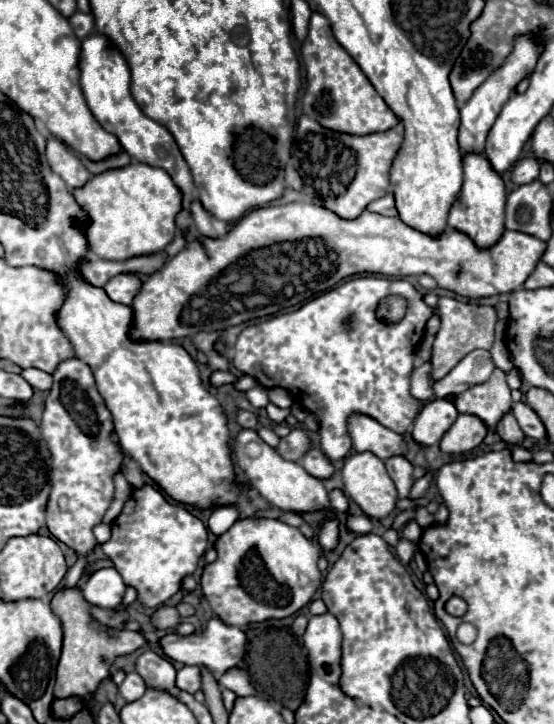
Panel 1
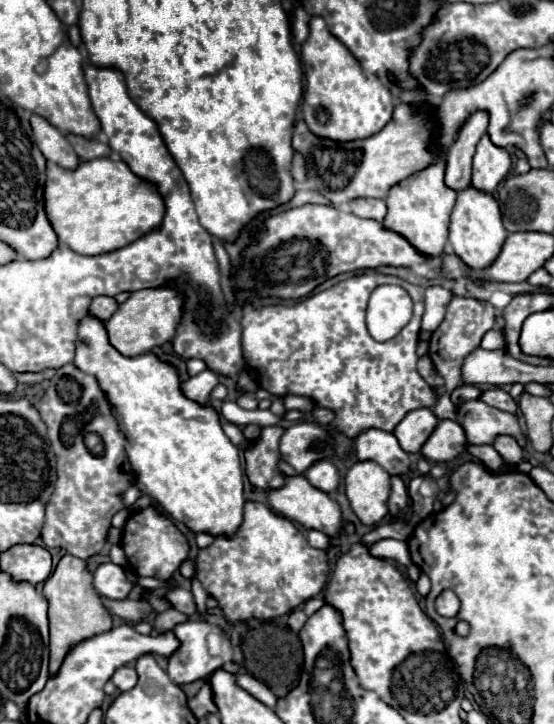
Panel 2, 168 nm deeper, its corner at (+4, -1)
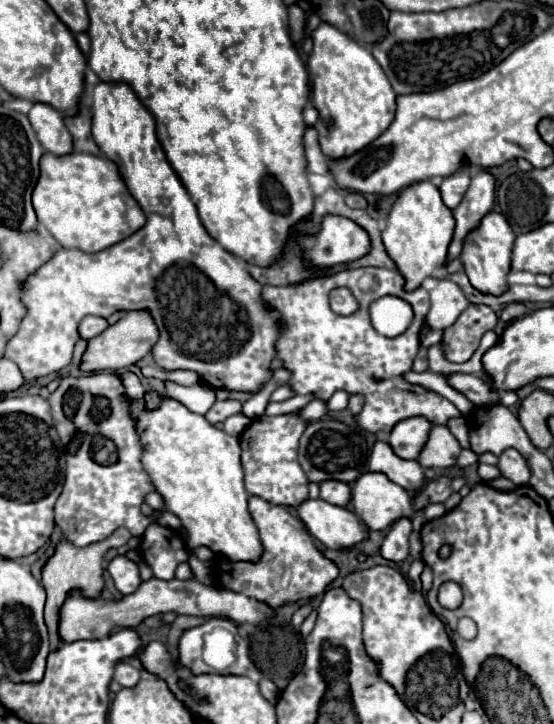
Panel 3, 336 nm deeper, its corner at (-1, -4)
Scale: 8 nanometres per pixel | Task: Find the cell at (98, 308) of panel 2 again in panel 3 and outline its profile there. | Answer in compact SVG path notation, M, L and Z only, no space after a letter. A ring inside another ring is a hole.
M87 316L87 318L83 318L81 324L79 324L79 332L81 332L81 338L91 340L91 338L95 338L97 334L101 334L107 326L109 326L109 322L107 322L103 316Z

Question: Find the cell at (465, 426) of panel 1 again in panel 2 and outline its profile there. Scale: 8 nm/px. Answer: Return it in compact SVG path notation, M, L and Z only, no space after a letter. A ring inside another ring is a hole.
M440 421L428 441L422 447L422 455L428 461L450 461L454 455L466 449L464 429L456 421Z

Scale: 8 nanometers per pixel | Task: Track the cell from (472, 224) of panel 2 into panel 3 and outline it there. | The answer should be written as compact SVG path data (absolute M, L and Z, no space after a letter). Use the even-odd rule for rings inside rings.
M489 212L481 218L479 226L475 230L471 230L465 240L463 240L463 250L459 260L465 266L465 272L471 280L471 284L481 290L481 292L489 292L489 294L501 294L507 288L507 274L509 274L509 252L513 248L513 240L515 234L511 230L511 226L507 224L505 216L501 216L499 212Z

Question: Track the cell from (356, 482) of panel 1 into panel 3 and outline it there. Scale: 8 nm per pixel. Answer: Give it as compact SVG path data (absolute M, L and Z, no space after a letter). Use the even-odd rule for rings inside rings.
M383 472L361 474L351 488L355 514L369 530L385 530L401 516L411 516L413 498Z

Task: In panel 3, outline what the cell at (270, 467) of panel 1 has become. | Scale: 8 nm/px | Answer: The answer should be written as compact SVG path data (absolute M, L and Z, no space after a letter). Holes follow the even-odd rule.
M321 498L305 500L297 508L299 518L323 546L331 550L349 548L365 538L365 530L357 516L347 508L333 506Z

